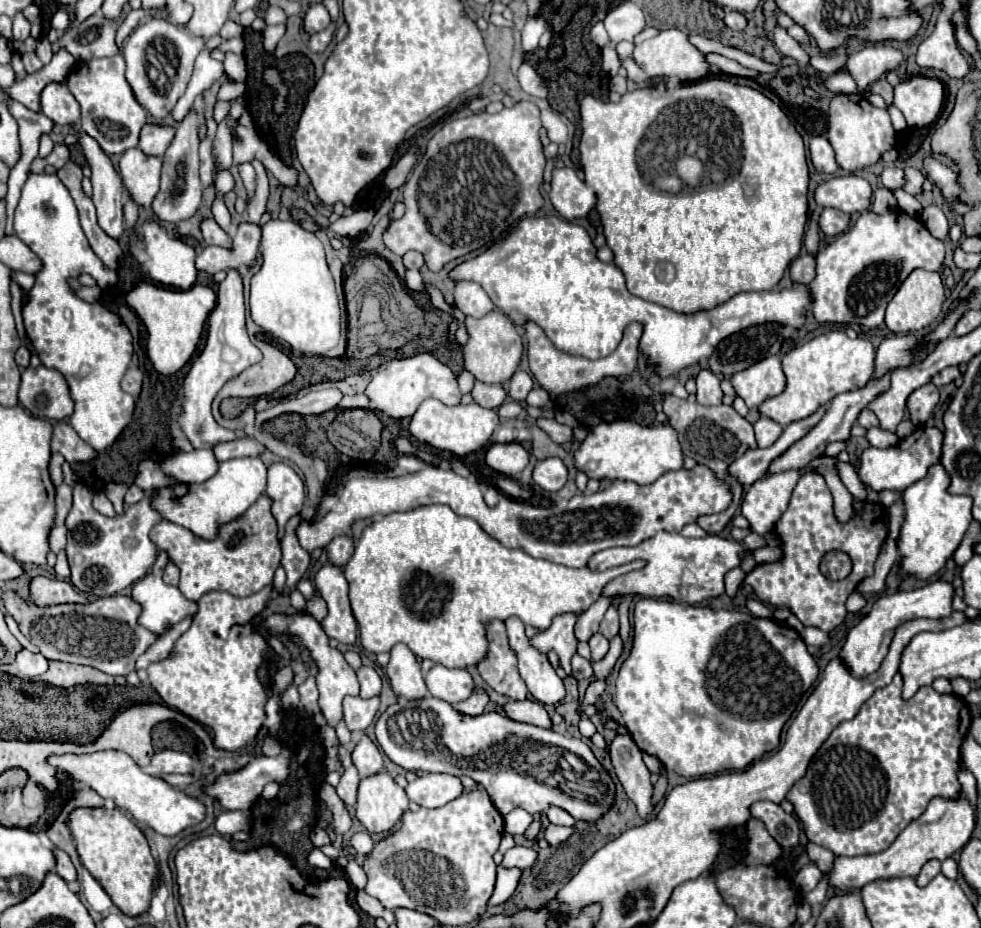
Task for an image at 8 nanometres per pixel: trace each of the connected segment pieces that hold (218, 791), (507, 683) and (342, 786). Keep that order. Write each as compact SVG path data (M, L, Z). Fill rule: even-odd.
M281 752L279 756L275 758L267 758L267 756L259 756L259 758L253 758L251 762L247 762L243 768L239 770L233 770L233 772L223 772L215 778L215 782L207 784L203 788L203 792L207 796L211 796L215 802L219 802L225 810L245 810L247 806L251 806L263 792L265 784L271 782L271 780L279 780L283 782L287 776L289 776L289 758L291 754L289 752Z
M489 620L485 624L489 652L481 664L477 664L483 680L499 694L505 694L511 700L525 700L527 688L517 672L515 652L507 644L505 626L501 620Z
M355 766L345 768L345 772L343 772L343 776L341 776L341 782L337 784L337 794L339 794L339 798L341 798L347 806L353 806L353 804L355 804L357 784L359 784L359 774L357 774Z

